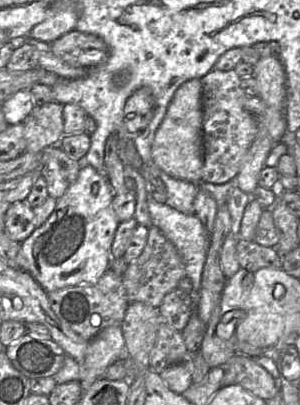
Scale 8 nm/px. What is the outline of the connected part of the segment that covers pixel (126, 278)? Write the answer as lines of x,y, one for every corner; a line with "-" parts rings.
151,224
148,228
145,247
135,260
126,265
122,273
122,281
130,302
142,302
159,310
165,295
179,288
178,283
186,277
186,270
175,245
158,227

